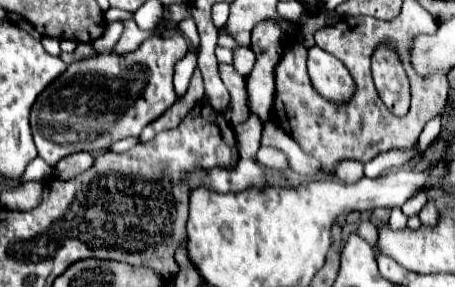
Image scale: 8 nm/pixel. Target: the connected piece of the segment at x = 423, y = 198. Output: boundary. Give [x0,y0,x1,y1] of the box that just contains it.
[403,191,427,217]

